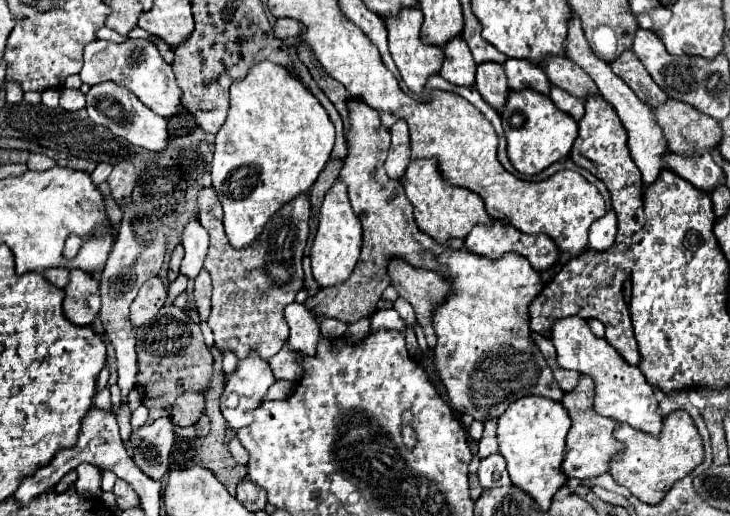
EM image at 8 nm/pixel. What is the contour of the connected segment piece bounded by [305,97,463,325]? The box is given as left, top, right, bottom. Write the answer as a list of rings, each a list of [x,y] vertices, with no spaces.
[[[349,99],[347,101],[349,111],[349,131],[345,133],[347,141],[347,155],[343,159],[343,167],[339,173],[339,181],[343,181],[349,187],[349,201],[353,211],[359,215],[361,227],[363,227],[363,247],[357,267],[353,269],[351,277],[345,283],[339,283],[337,287],[319,289],[313,297],[305,301],[305,307],[311,309],[317,317],[327,319],[339,319],[345,325],[357,323],[363,317],[371,317],[377,307],[377,299],[389,285],[389,277],[385,275],[385,259],[389,255],[401,255],[403,259],[409,259],[415,267],[425,269],[437,269],[437,263],[433,263],[433,251],[443,251],[445,247],[459,249],[463,247],[461,239],[451,239],[445,245],[437,245],[431,237],[421,233],[413,221],[413,205],[407,199],[403,187],[399,181],[389,179],[383,163],[389,149],[389,129],[381,125],[379,113],[369,107],[361,99]]]

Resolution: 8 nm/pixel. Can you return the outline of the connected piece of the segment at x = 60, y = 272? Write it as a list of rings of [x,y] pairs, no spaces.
[[[45,269],[43,275],[45,275],[45,279],[49,283],[53,283],[59,289],[63,289],[67,285],[67,281],[69,281],[69,271],[67,269]]]

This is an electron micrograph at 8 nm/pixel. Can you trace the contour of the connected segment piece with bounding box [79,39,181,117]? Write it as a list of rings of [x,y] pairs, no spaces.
[[[125,39],[123,43],[113,41],[93,41],[85,47],[85,65],[81,69],[81,81],[87,85],[97,85],[103,81],[115,81],[125,85],[131,93],[139,97],[151,111],[161,117],[171,117],[179,111],[181,89],[175,83],[171,65],[163,61],[157,47],[147,39]]]

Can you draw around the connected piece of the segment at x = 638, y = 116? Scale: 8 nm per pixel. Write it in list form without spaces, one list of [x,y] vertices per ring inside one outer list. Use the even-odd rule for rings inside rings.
[[[573,15],[573,19],[569,19],[569,33],[567,33],[567,41],[565,41],[565,53],[567,53],[567,57],[569,57],[573,63],[577,63],[577,65],[595,81],[595,85],[597,85],[597,89],[601,91],[603,99],[605,99],[609,105],[613,105],[613,109],[617,111],[617,115],[619,115],[619,119],[621,119],[621,123],[623,123],[623,127],[625,127],[625,131],[627,131],[627,135],[629,135],[627,145],[629,145],[629,151],[631,151],[631,159],[637,163],[637,167],[639,167],[639,171],[641,171],[641,175],[643,175],[643,183],[645,183],[645,185],[653,183],[653,181],[657,179],[657,175],[665,169],[665,163],[661,163],[661,155],[667,151],[667,143],[665,143],[665,137],[663,137],[663,133],[661,133],[661,127],[657,127],[657,123],[655,123],[655,119],[653,119],[653,115],[651,115],[651,107],[645,105],[645,103],[631,91],[631,87],[627,87],[627,83],[625,83],[623,79],[619,79],[619,77],[611,71],[609,63],[605,63],[603,59],[599,59],[599,57],[591,51],[587,39],[585,39],[585,35],[583,35],[581,21],[579,21],[579,17],[575,17],[575,15]]]

